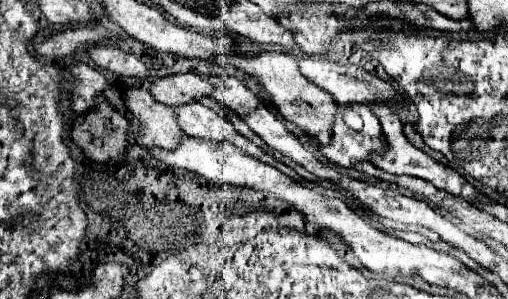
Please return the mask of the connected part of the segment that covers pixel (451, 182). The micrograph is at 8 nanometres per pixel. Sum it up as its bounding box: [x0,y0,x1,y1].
[372,103,492,203]

